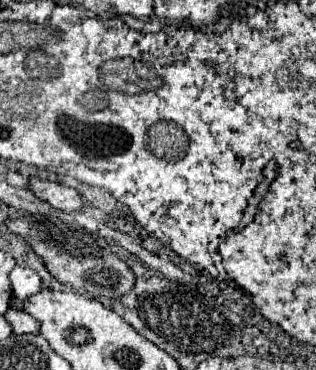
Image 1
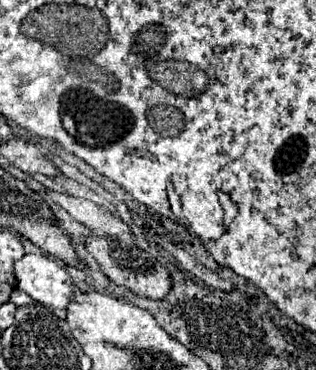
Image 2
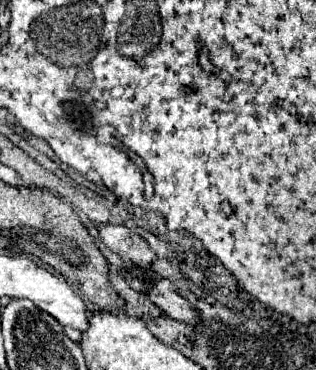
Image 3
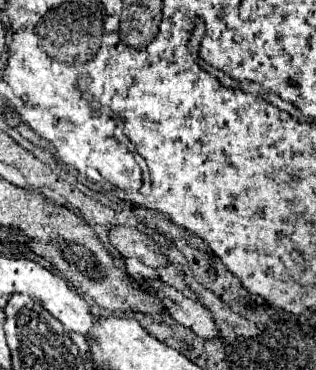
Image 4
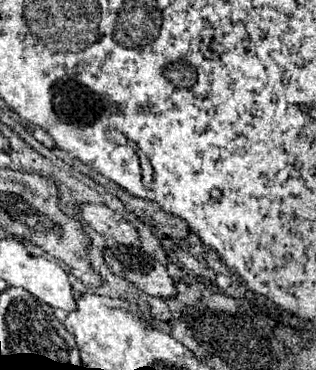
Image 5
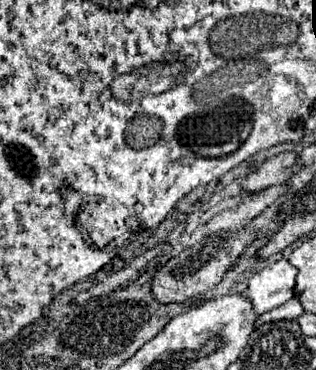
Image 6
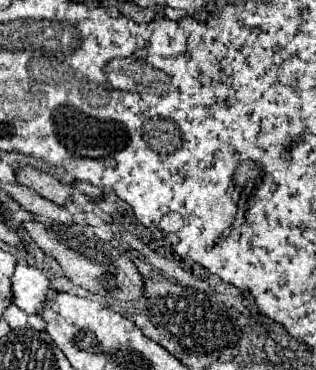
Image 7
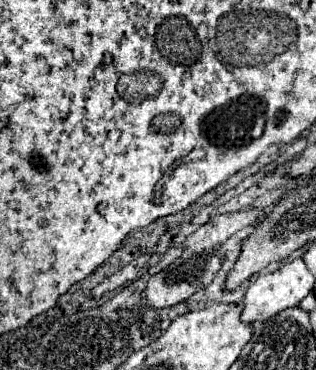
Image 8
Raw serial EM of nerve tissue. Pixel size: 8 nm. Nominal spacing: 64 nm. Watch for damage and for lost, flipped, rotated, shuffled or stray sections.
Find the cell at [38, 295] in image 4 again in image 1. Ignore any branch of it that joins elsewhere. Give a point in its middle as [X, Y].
[26, 283]

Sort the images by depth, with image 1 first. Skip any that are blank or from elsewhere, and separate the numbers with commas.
1, 7, 6, 2, 8, 5, 3, 4

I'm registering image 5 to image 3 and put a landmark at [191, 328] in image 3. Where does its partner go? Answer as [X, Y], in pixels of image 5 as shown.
[185, 315]

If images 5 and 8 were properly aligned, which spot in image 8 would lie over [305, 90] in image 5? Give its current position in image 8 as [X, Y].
[8, 101]

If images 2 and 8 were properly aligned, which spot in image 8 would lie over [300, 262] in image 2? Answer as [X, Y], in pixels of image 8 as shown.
[24, 266]

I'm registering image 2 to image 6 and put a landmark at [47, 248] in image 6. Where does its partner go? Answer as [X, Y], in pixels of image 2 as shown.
[267, 240]

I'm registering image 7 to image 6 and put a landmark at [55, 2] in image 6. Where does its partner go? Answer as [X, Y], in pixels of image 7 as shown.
[243, 0]

